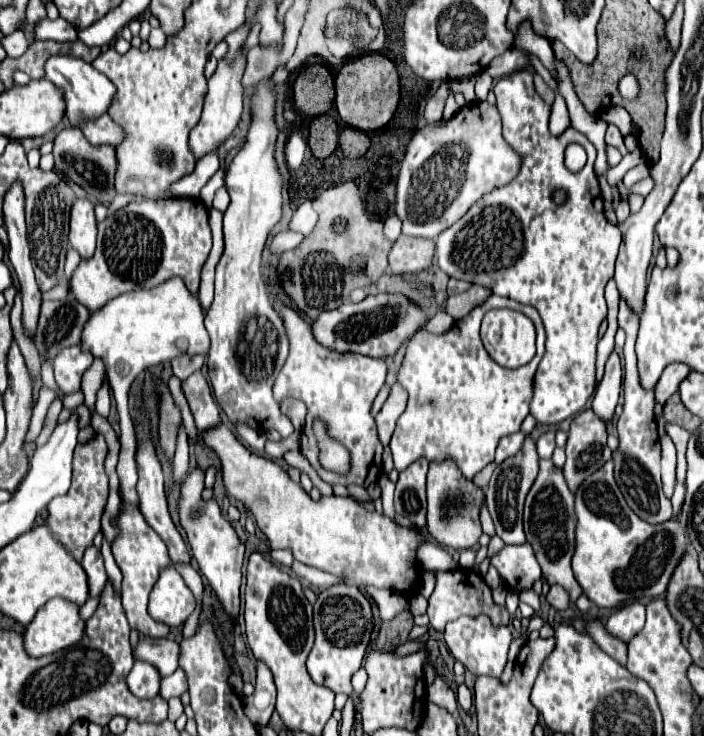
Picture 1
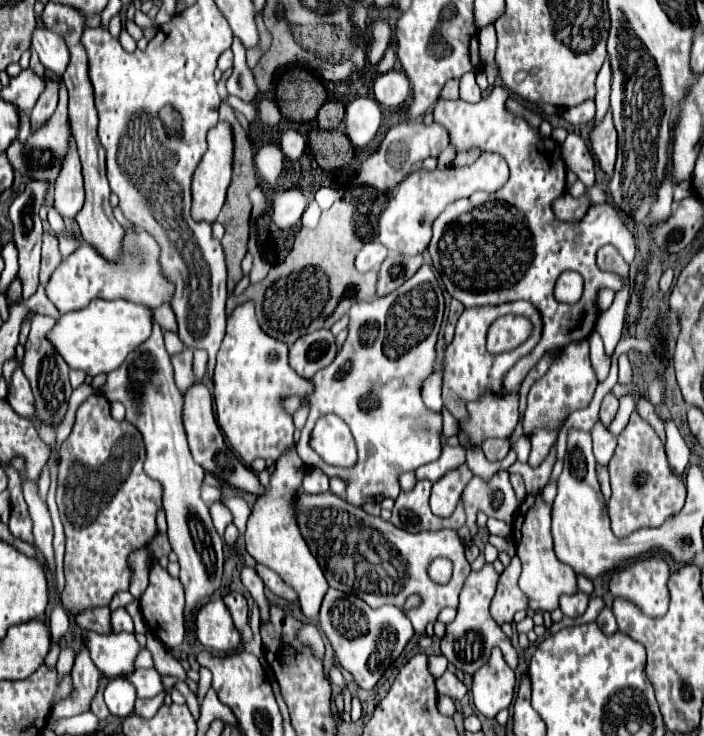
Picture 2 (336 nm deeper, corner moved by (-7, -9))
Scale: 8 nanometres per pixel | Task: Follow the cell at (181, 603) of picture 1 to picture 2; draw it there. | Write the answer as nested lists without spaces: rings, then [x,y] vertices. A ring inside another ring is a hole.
[[[222,599],[210,601],[196,613],[198,641],[218,653],[232,653],[242,643],[242,633],[236,629],[232,615]]]

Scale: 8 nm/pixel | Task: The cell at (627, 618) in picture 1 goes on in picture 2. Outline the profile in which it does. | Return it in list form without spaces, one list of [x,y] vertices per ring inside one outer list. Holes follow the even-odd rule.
[[[652,553],[646,559],[638,559],[626,567],[614,571],[612,579],[610,579],[610,593],[614,597],[624,597],[624,599],[634,601],[648,617],[662,617],[666,613],[668,601],[670,601],[668,587],[666,587],[668,577],[670,577],[668,563],[658,553]]]

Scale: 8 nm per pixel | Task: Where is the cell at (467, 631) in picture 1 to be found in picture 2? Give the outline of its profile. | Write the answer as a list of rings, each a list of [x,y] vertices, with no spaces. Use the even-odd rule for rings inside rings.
[[[494,649],[490,661],[474,673],[472,697],[476,709],[484,717],[494,719],[498,711],[510,707],[514,697],[514,685],[516,685],[514,671],[506,665],[500,649]]]

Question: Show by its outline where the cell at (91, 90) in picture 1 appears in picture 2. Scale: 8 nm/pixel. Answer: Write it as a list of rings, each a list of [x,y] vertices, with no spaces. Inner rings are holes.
[[[36,25],[34,33],[32,33],[32,49],[38,53],[40,61],[44,67],[48,67],[54,73],[64,73],[68,61],[70,61],[70,53],[66,43],[62,41],[62,37],[58,37],[58,33],[48,31],[42,25]]]

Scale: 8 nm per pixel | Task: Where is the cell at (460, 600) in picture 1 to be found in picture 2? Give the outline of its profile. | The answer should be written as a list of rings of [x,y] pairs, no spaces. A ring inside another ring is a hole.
[[[484,563],[480,571],[472,571],[466,579],[466,585],[462,587],[462,593],[460,593],[458,615],[446,627],[446,635],[442,639],[442,655],[448,655],[448,661],[462,673],[474,675],[490,659],[490,651],[494,647],[500,647],[508,667],[512,667],[512,669],[518,667],[518,651],[512,647],[510,639],[502,633],[500,625],[490,617],[490,611],[488,611],[490,601],[496,593],[498,577],[500,575],[494,571],[492,563]]]

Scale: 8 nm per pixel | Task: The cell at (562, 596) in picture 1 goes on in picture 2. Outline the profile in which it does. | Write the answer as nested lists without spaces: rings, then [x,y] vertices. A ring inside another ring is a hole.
[[[582,591],[574,593],[574,595],[562,595],[560,597],[560,609],[564,613],[564,617],[570,617],[570,619],[576,619],[580,615],[584,615],[586,607],[588,607],[588,601],[590,597]]]

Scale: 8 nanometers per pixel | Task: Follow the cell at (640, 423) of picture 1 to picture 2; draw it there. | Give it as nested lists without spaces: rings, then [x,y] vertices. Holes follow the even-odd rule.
[[[638,413],[630,415],[626,429],[620,433],[618,447],[608,463],[608,473],[612,485],[608,515],[616,537],[626,537],[644,527],[660,527],[684,505],[686,487],[670,473],[660,437]]]

